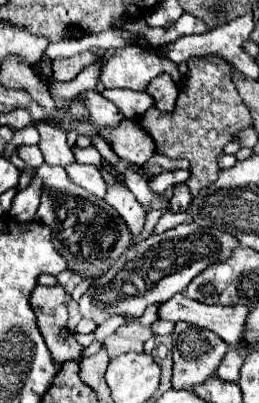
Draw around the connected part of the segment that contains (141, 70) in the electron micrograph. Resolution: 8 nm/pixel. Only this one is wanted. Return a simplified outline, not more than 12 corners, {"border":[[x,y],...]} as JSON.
{"border":[[127,46],[101,70],[105,88],[147,90],[169,74],[181,84],[171,60]]}

